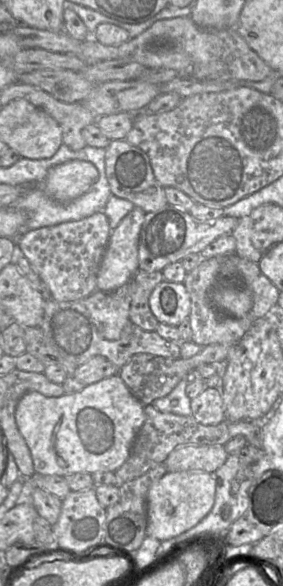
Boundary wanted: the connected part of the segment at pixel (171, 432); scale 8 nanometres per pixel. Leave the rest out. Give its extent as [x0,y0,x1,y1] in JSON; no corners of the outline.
[116,404,262,485]

